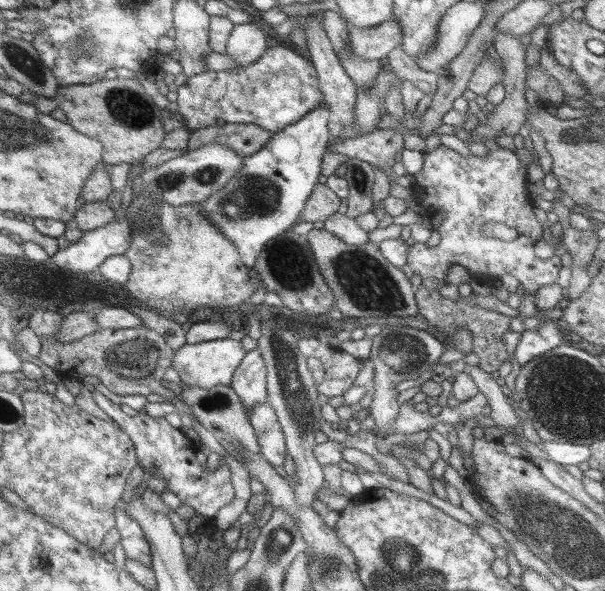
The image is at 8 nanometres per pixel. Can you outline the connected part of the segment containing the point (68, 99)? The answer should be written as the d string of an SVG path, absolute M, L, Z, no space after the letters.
M104 78L102 81L89 85L60 86L56 99L58 107L65 113L67 123L75 131L87 134L103 144L102 161L108 166L118 163L135 165L154 149L161 147L166 132L163 129L161 107L154 102L138 79L133 78Z

